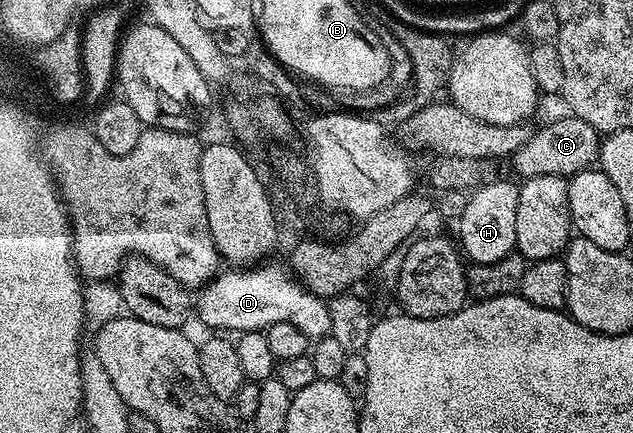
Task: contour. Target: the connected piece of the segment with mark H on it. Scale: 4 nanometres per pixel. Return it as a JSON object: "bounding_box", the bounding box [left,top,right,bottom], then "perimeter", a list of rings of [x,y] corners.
{"bounding_box":[458,180,519,265],"perimeter":[[[488,180],[468,196],[465,211],[459,217],[458,244],[462,252],[477,265],[492,265],[502,257],[512,256],[517,235],[517,199],[519,185],[511,181]]]}

